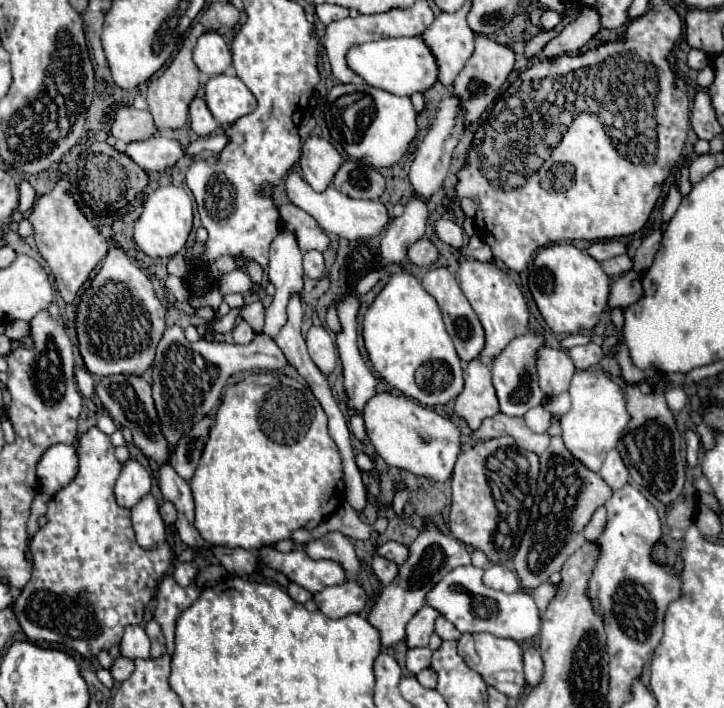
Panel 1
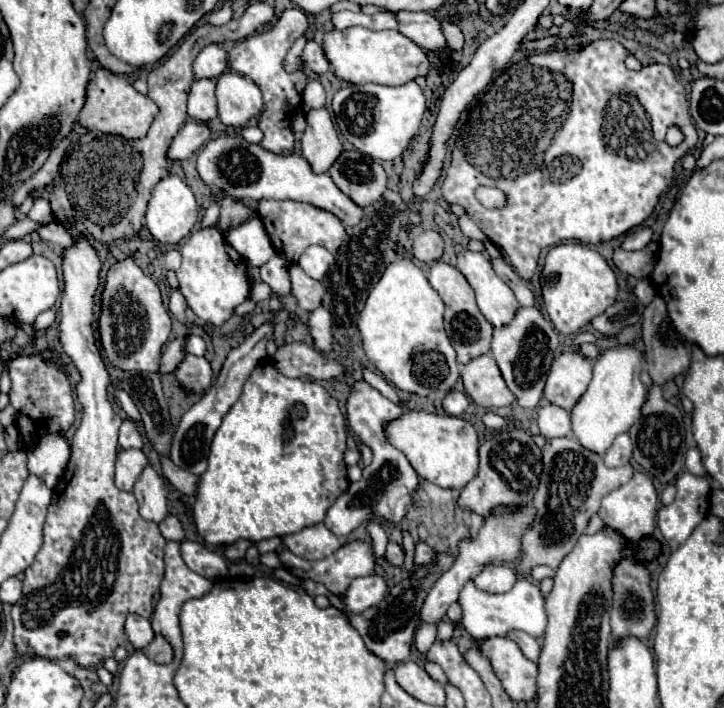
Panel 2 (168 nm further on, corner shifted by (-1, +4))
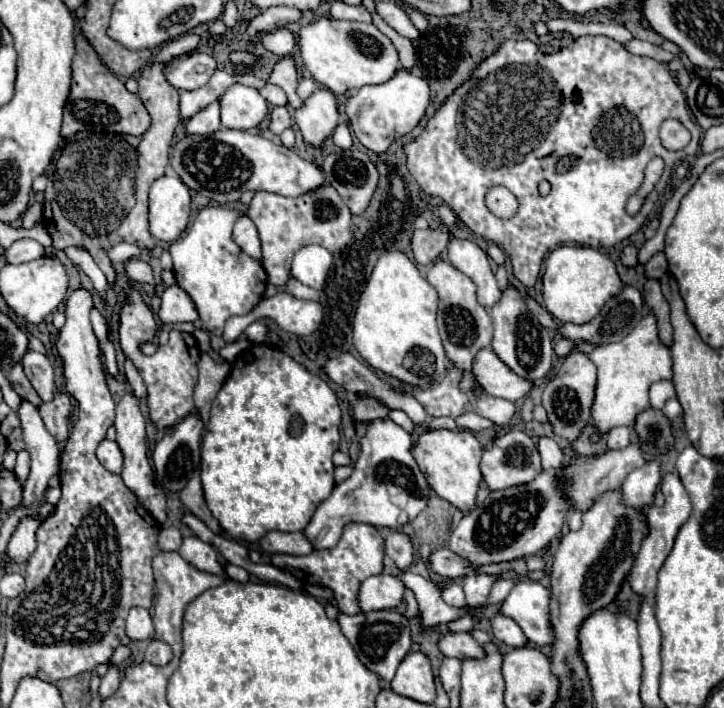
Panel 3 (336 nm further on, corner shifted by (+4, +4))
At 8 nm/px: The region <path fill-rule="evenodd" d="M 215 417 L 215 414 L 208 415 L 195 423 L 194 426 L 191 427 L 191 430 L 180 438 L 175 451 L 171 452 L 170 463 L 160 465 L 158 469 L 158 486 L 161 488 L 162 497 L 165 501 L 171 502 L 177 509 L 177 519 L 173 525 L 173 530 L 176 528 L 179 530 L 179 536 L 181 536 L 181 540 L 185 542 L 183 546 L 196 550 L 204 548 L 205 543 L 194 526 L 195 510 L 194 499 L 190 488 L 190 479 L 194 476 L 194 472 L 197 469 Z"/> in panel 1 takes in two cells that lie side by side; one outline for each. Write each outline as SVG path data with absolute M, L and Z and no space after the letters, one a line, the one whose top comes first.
M212 414L201 418L180 438L175 451L171 452L170 464L180 478L190 481L194 476L215 417L216 415Z
M170 463L160 465L158 469L158 486L162 497L177 509L177 519L173 530L179 530L183 546L192 549L204 548L204 540L194 526L194 499L190 481L180 478Z

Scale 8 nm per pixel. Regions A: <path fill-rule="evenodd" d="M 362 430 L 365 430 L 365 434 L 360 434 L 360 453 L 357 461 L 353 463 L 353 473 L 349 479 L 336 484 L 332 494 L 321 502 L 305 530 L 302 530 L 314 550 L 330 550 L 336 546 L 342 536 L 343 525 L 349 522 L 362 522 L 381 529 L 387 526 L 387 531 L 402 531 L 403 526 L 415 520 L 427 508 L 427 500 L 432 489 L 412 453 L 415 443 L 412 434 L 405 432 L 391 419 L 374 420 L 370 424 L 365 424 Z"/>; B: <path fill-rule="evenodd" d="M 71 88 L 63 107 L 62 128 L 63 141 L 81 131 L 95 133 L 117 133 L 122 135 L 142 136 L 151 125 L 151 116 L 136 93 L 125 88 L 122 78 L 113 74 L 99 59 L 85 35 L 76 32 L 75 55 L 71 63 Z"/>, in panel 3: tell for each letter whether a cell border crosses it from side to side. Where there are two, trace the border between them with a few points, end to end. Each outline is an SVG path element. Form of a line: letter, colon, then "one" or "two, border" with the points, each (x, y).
A: one
B: one

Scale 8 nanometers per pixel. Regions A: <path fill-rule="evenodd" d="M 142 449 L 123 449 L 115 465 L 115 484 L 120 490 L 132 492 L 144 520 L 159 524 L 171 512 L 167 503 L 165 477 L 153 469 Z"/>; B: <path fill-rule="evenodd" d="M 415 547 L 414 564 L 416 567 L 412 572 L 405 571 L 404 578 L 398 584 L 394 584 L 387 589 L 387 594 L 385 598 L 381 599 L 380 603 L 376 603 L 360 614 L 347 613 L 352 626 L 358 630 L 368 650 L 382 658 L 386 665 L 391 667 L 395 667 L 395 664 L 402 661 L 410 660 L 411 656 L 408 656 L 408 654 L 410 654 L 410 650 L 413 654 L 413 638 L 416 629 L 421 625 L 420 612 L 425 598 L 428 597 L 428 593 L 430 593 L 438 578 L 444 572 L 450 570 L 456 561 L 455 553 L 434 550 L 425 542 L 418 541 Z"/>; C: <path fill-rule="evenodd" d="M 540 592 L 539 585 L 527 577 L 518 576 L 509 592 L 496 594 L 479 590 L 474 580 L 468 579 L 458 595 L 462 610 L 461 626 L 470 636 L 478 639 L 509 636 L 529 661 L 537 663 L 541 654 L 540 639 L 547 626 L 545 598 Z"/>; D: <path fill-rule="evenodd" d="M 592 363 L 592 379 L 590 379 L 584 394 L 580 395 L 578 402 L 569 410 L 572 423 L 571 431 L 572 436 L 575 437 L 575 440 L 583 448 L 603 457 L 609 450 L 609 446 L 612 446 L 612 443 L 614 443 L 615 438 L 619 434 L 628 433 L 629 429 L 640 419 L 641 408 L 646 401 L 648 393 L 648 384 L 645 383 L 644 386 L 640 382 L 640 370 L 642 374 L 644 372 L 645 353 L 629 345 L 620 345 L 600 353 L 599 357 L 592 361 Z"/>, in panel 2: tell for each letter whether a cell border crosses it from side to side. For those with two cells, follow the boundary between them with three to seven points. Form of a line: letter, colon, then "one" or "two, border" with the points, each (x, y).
A: two, border (151, 463), (139, 474), (131, 491)
B: two, border (436, 550), (432, 561), (416, 565)
C: two, border (507, 635), (512, 630), (519, 629), (539, 640)
D: one

